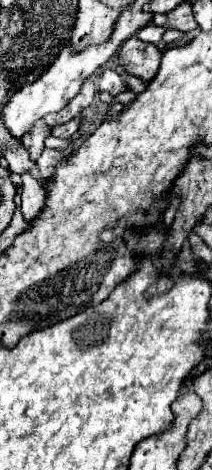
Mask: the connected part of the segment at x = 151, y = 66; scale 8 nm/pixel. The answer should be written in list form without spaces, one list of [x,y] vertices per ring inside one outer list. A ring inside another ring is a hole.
[[[131,37],[119,49],[119,63],[125,67],[129,75],[135,75],[145,83],[149,83],[157,75],[161,51],[157,49],[157,45],[143,43],[137,37]]]

